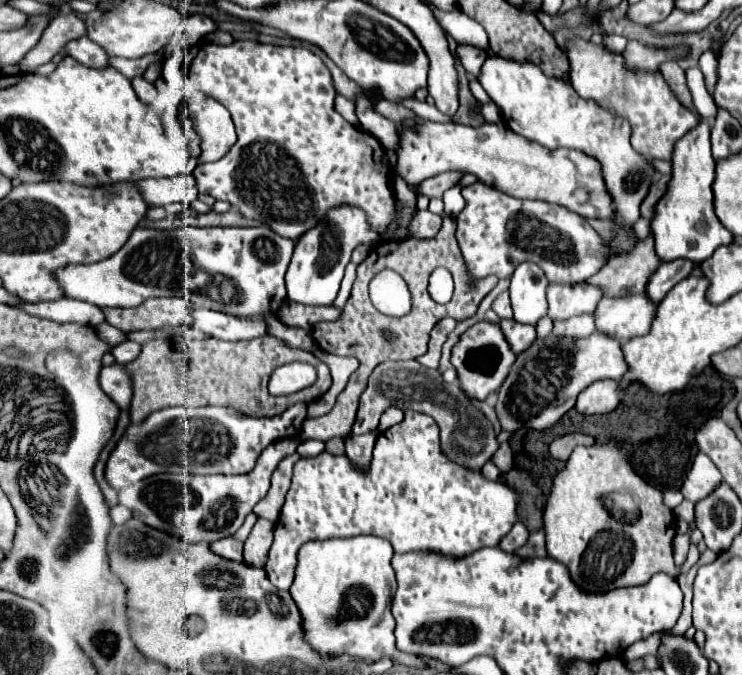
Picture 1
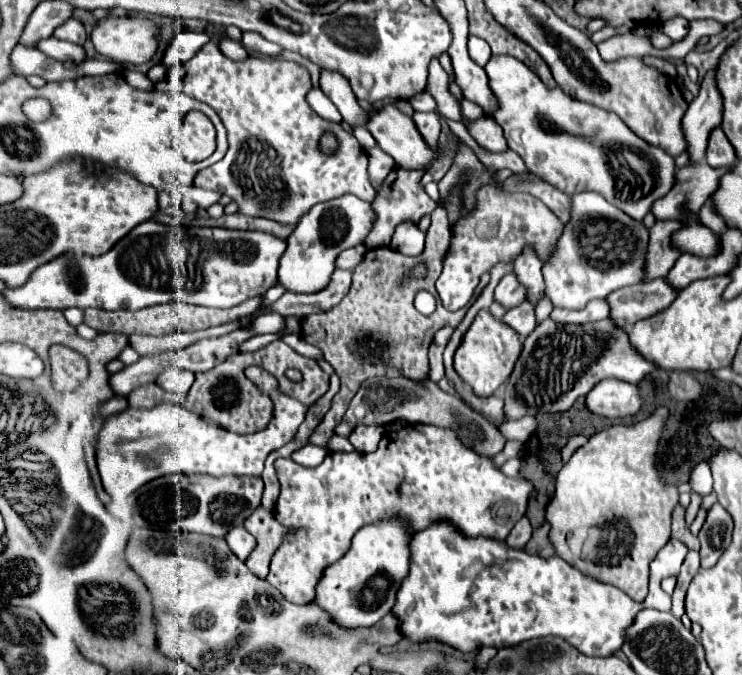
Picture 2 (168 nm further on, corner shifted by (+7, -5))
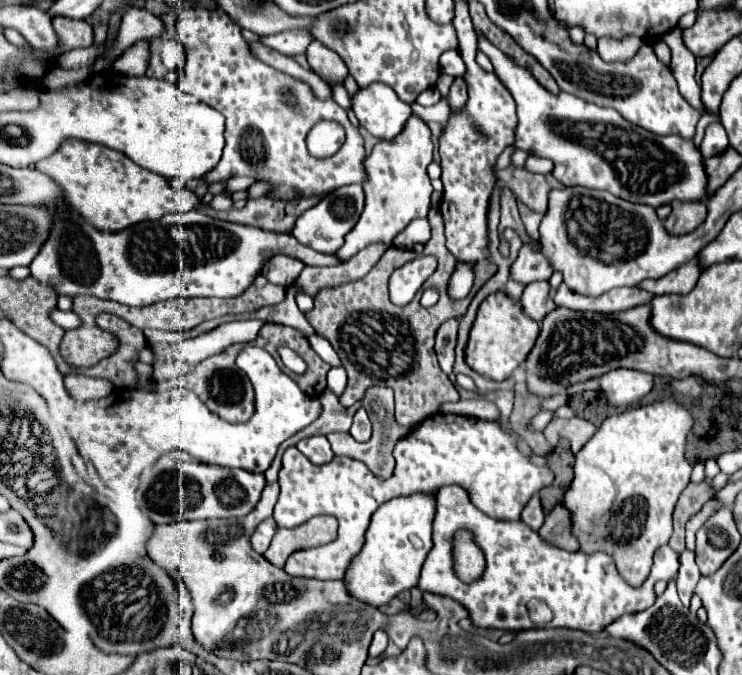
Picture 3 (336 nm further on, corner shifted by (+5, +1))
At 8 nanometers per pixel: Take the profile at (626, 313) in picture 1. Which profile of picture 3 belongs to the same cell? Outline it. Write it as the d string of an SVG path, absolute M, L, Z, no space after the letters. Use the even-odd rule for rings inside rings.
M690 260L682 268L676 268L674 272L670 272L668 276L660 278L660 280L644 280L636 288L648 290L654 296L658 296L658 294L686 294L696 286L698 276L700 276L698 262Z

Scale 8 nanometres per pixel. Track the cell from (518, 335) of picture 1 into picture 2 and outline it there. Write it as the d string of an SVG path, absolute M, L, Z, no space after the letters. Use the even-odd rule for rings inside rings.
M530 300L522 302L516 308L510 308L504 318L508 326L512 326L522 338L526 338L534 328L536 328L536 316L534 316L534 304Z

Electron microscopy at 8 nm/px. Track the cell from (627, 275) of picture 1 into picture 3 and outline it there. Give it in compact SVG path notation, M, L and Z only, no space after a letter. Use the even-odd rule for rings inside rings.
M674 200L674 204L670 204L670 206L672 206L672 212L664 222L670 236L684 236L684 234L692 232L694 228L698 228L706 218L704 202Z

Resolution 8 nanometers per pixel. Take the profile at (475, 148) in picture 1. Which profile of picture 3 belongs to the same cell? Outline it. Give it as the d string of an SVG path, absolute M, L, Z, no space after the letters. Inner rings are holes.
M370 84L368 88L358 90L352 98L354 114L360 124L380 140L394 140L402 132L412 108L402 102L392 88L386 84Z

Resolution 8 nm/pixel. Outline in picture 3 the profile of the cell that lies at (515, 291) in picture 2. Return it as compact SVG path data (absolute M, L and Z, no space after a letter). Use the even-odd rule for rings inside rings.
M524 244L516 262L510 268L510 280L528 286L530 282L548 280L550 276L552 276L552 268L546 262L546 258L542 256L542 252L540 250L536 252L528 244Z

